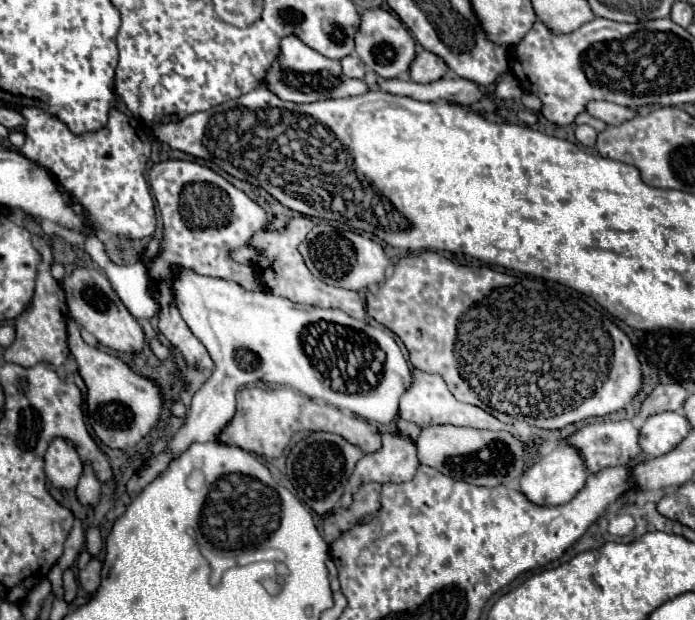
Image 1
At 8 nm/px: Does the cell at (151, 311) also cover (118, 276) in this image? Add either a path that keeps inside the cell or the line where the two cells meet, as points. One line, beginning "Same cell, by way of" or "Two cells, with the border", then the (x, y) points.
Same cell, by way of (136, 294)

